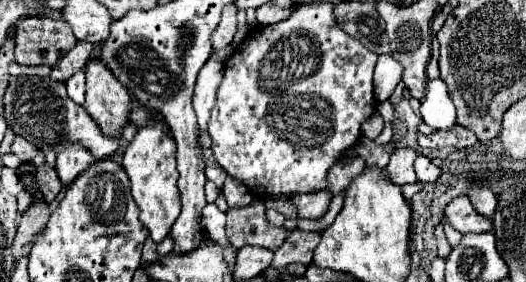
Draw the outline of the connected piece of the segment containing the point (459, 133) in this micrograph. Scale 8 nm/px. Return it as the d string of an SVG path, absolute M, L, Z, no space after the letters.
M455 125L451 131L435 131L431 135L421 135L417 133L417 143L423 149L441 149L441 147L455 147L455 149L469 149L477 143L479 139L475 137L473 131Z

